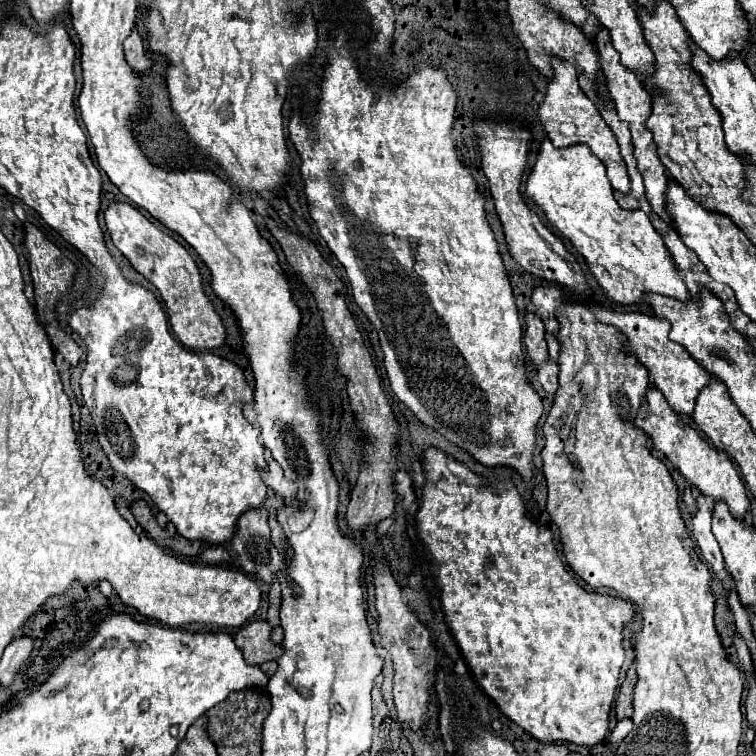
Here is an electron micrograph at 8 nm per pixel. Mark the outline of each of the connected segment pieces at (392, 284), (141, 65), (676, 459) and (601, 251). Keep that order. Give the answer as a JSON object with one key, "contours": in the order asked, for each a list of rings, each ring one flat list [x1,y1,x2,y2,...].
{"contours":[[[336,28,336,44,328,50,328,66,324,68,324,82,322,82,322,96,318,104,318,116,312,124,300,124,300,116,294,114,290,122,290,140,294,142,302,164,300,174,304,178,304,192,308,202,312,204,310,214,318,226,320,236,328,242,328,248,336,254,340,264,346,268,352,294,356,304,374,324,380,346,384,352,384,366,388,372,390,388,404,402,420,422,432,426,442,436,446,436,456,446,470,452,478,462,484,466,510,466,516,468,524,480,532,478,532,452,536,448,536,424,542,416,542,400,536,390,526,382,526,364,522,352,522,324,518,322,518,308,514,302,512,286,504,270,504,260,498,250,496,236,488,224,484,212,484,198,478,194,476,182,470,170,458,160,456,146,450,136,456,112,456,92,452,84,446,80,446,74,440,68,430,68,428,64,420,64,414,74,410,74,398,88,372,88,368,86,358,70,354,60,350,58,344,40,346,30]],[[132,30,132,34,124,40,124,54,126,54,126,62,136,72,144,72,152,66,152,60,144,52,144,38,138,30]],[[648,388,648,392,646,392,646,408,644,408,644,412,640,412,638,426,642,426,642,430,652,438,654,448,658,452,662,452,702,496,708,496,714,502,726,502,730,508,730,514,734,514,734,518,742,520,746,516,746,512,750,508,750,500,746,496,746,488,744,488,732,460,726,454,718,452,714,446,710,446,694,428,684,424,680,420,680,416,662,398,662,394,658,394,658,390,654,390,654,388]],[[544,136,536,164,526,180,526,196,584,256,590,274,612,302,638,304,646,292,688,300,684,278,670,262,662,236,642,210,624,210,618,206,604,164,586,144,556,148]]]}

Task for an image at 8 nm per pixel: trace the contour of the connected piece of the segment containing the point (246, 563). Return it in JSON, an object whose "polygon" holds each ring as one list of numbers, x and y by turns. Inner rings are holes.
{"polygon":[[250,510,250,514,242,514,242,518,238,520,238,534,234,536,234,542,228,542,226,546,206,548,206,552,202,554,202,560,204,560,204,564,228,566,228,568,242,570,244,574,260,576,260,580,262,580,262,584,266,584,266,588,270,588,274,574,280,574,280,572,286,574,286,562,282,560,280,552,276,550,276,546,272,544,272,538,270,538,266,510]]}

